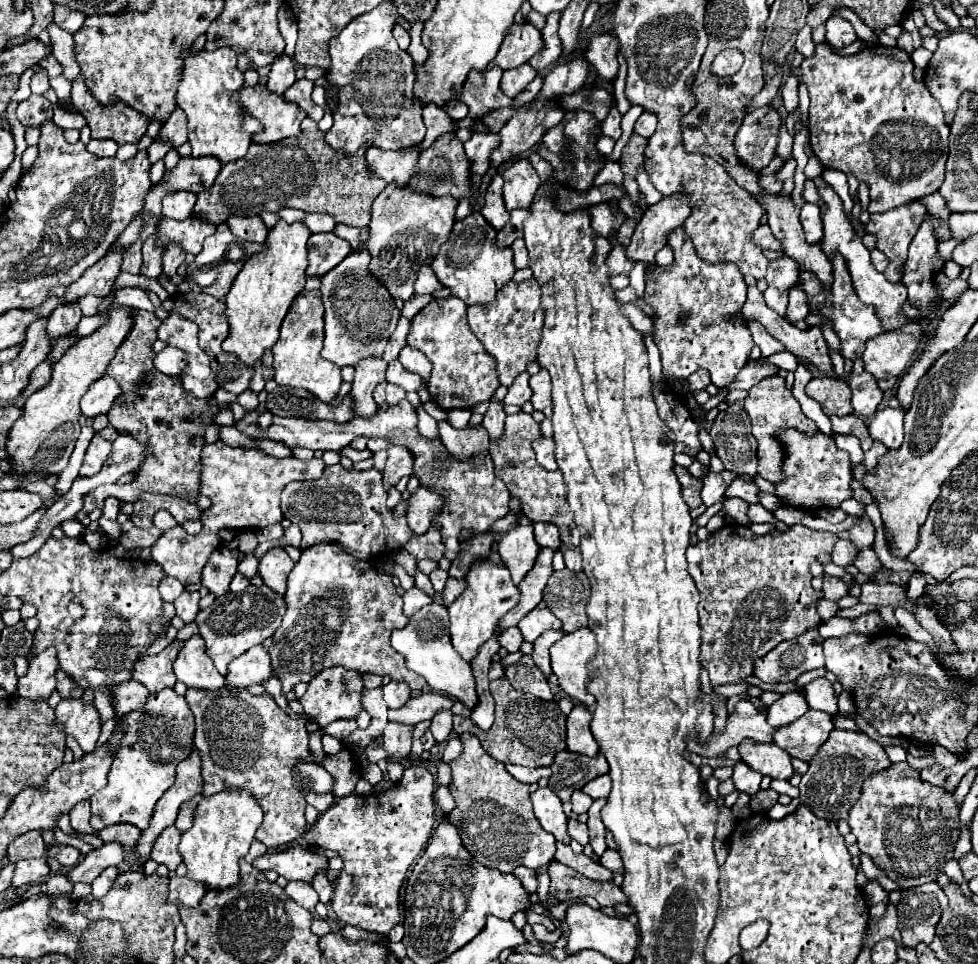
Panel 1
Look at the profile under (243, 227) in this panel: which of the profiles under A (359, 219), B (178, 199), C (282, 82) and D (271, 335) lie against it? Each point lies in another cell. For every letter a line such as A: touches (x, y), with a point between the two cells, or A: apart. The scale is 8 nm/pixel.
A: touches (241, 215)
B: apart
C: apart
D: touches (265, 237)

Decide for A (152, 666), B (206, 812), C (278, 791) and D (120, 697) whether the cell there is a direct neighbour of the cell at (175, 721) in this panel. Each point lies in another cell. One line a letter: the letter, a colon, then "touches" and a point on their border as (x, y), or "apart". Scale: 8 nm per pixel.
A: touches (160, 690)
B: apart
C: touches (194, 720)
D: touches (136, 708)

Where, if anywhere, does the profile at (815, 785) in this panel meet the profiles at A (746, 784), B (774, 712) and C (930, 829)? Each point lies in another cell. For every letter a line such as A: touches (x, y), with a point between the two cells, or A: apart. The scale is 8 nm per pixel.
A: apart
B: apart
C: touches (861, 788)

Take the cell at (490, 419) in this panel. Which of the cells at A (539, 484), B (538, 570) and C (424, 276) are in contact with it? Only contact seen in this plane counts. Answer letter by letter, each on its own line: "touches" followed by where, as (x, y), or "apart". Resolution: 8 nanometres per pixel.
A: touches (502, 429)
B: apart
C: apart

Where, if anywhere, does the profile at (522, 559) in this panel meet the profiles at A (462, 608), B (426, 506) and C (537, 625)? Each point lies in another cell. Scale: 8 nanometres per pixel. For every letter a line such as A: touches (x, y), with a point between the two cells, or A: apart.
A: touches (510, 573)
B: apart
C: apart

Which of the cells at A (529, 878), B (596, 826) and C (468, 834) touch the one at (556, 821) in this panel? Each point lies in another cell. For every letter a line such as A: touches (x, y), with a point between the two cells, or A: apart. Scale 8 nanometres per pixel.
A: apart
B: apart
C: touches (538, 820)

